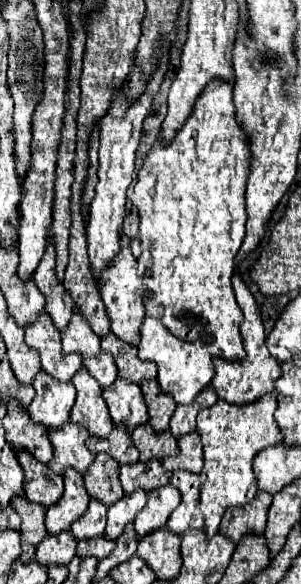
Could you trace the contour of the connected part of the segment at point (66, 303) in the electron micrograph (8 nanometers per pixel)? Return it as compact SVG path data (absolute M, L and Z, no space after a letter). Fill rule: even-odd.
M50 232L46 252L38 264L38 270L34 272L34 278L36 278L38 288L46 296L46 312L52 316L58 330L64 330L64 326L70 322L74 302L72 302L70 294L66 292L64 284L58 280L54 268L56 268L56 252L54 252L52 232Z

